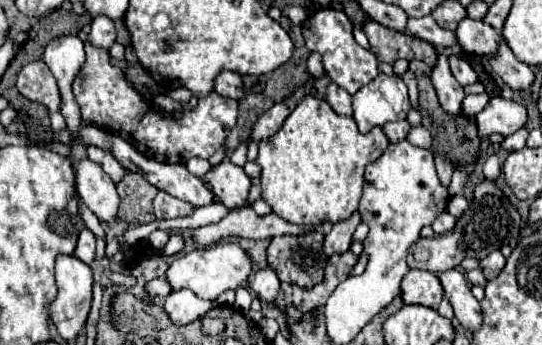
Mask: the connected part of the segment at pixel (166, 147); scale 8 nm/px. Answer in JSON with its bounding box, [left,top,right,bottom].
[73,43,237,163]

